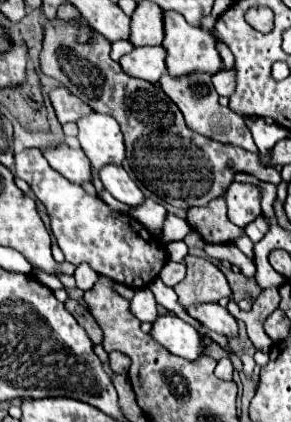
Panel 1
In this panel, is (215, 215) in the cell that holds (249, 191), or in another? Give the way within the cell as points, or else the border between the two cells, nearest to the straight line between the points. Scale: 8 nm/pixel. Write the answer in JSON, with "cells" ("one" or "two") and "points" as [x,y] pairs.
{"cells":"two","points":[[224,196],[227,217],[229,218],[229,221],[233,223],[234,226],[237,226],[238,228],[244,230]]}

